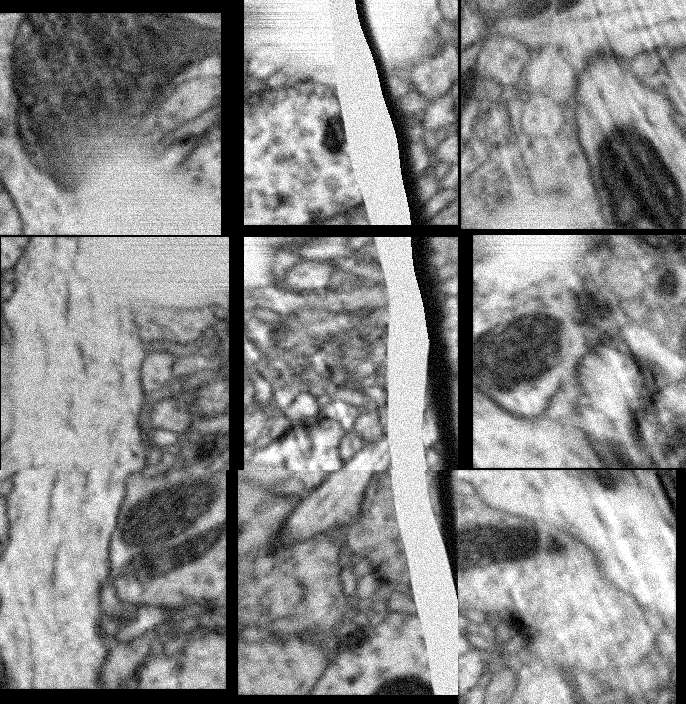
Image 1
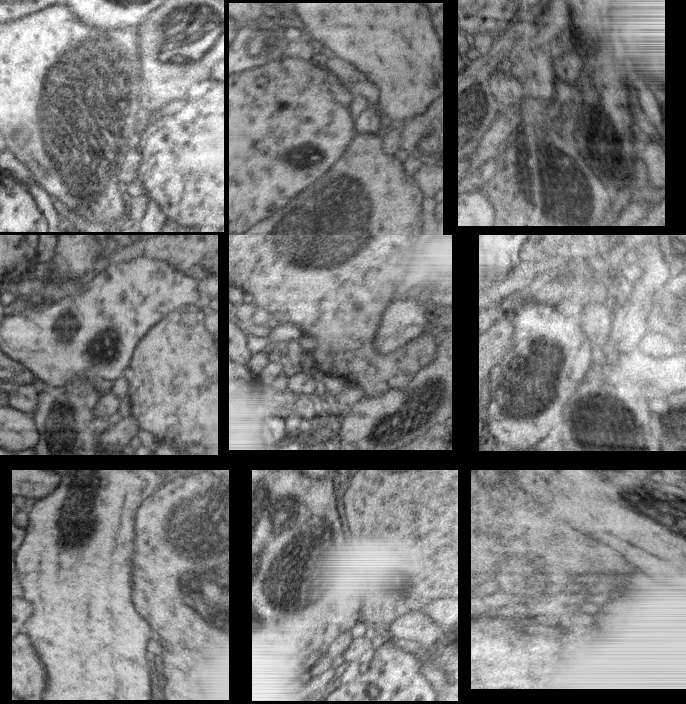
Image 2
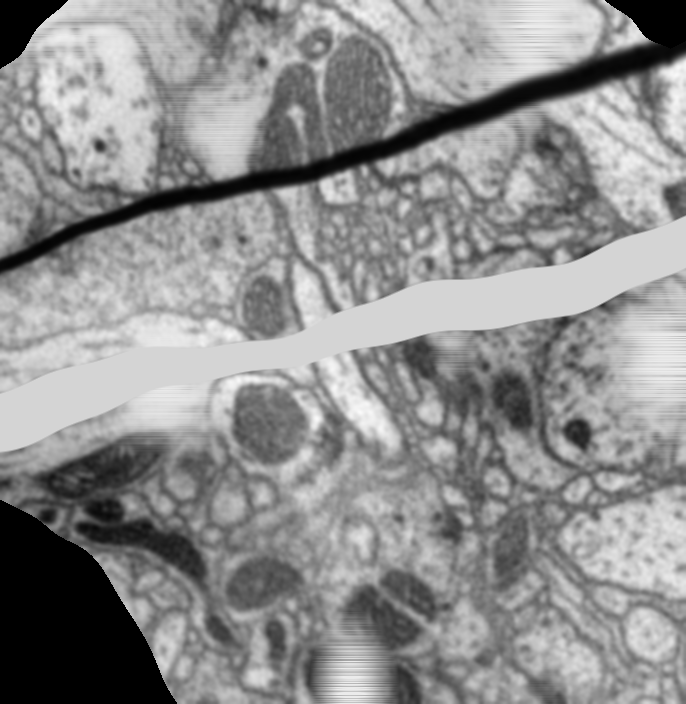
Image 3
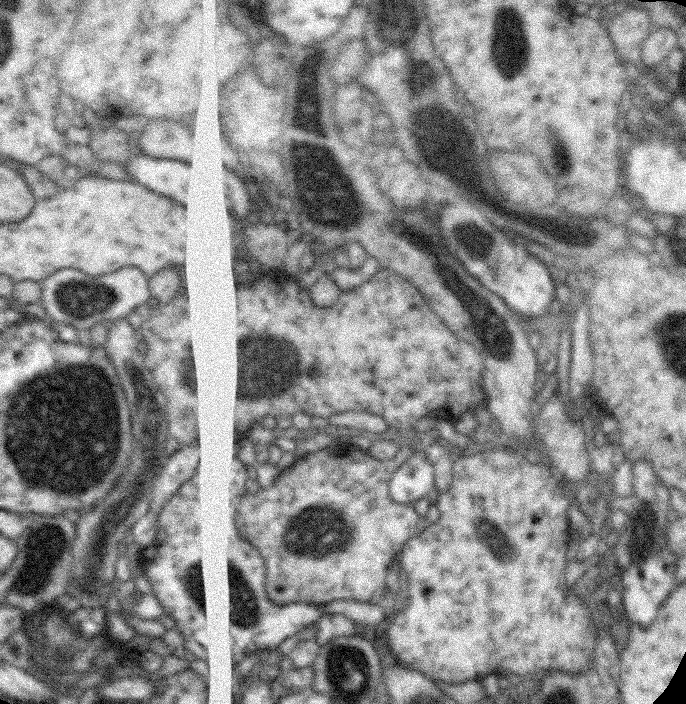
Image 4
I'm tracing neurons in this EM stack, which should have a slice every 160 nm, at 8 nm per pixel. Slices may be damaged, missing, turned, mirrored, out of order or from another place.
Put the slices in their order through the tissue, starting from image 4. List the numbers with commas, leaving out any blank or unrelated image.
4, 2, 3, 1

